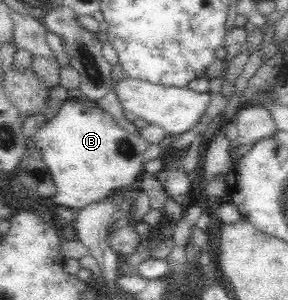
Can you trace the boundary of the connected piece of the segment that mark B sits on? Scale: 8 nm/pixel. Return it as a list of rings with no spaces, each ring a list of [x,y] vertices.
[[[68,99],[52,119],[46,119],[45,123],[36,129],[28,142],[42,150],[43,161],[56,184],[57,191],[51,197],[52,201],[56,205],[72,209],[75,213],[90,203],[118,195],[120,191],[128,189],[130,185],[136,185],[144,173],[143,154],[150,147],[150,142],[138,131],[130,133],[124,130],[101,107],[88,109],[86,106],[76,104]]]

